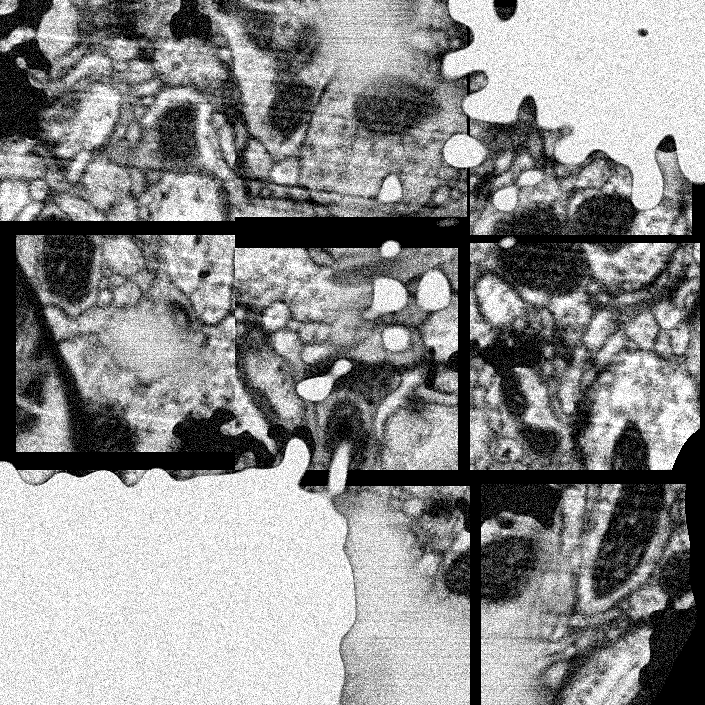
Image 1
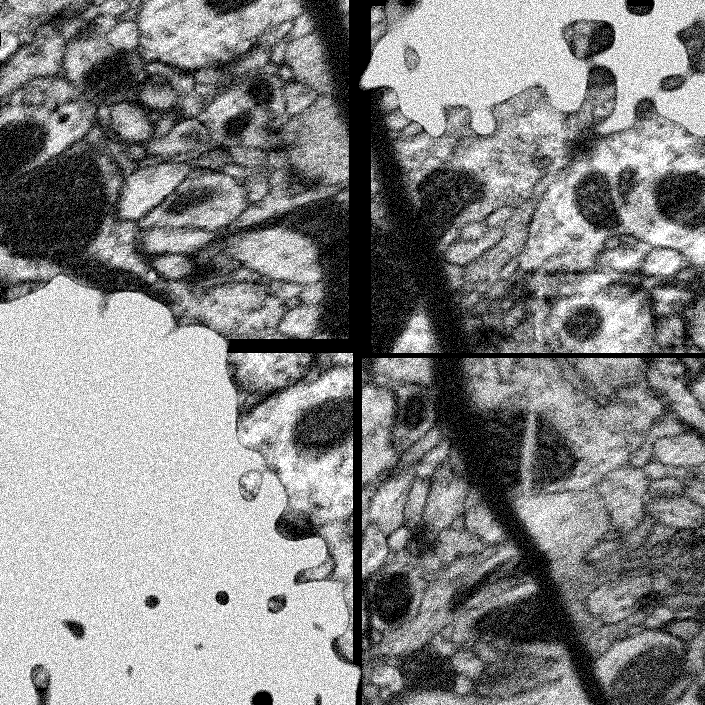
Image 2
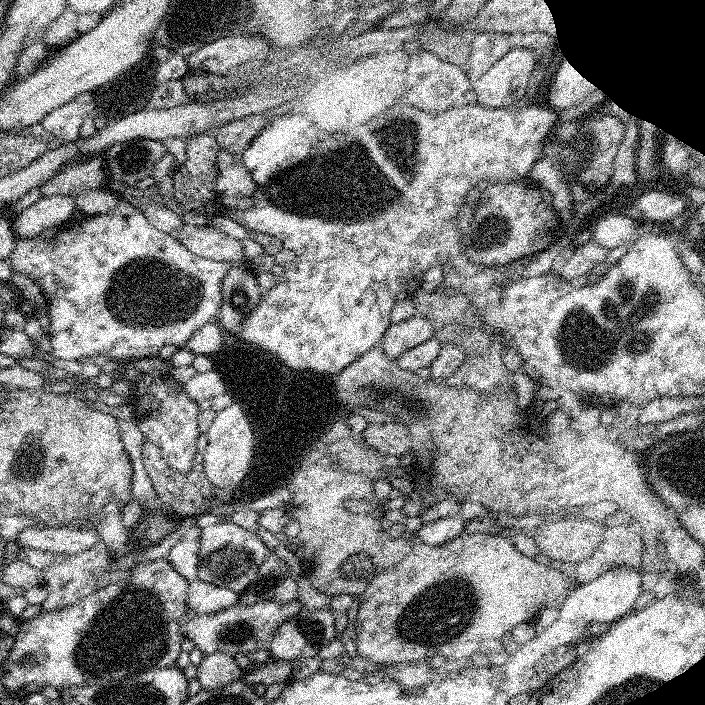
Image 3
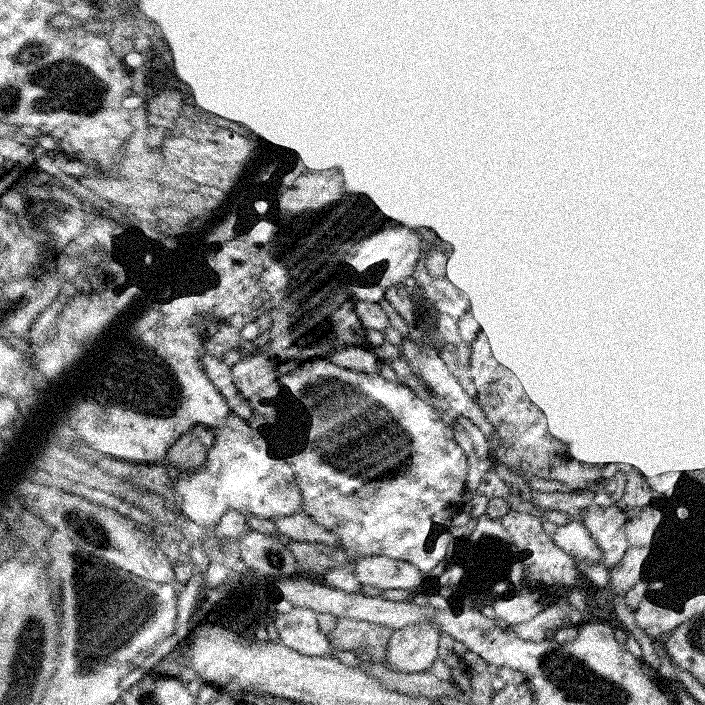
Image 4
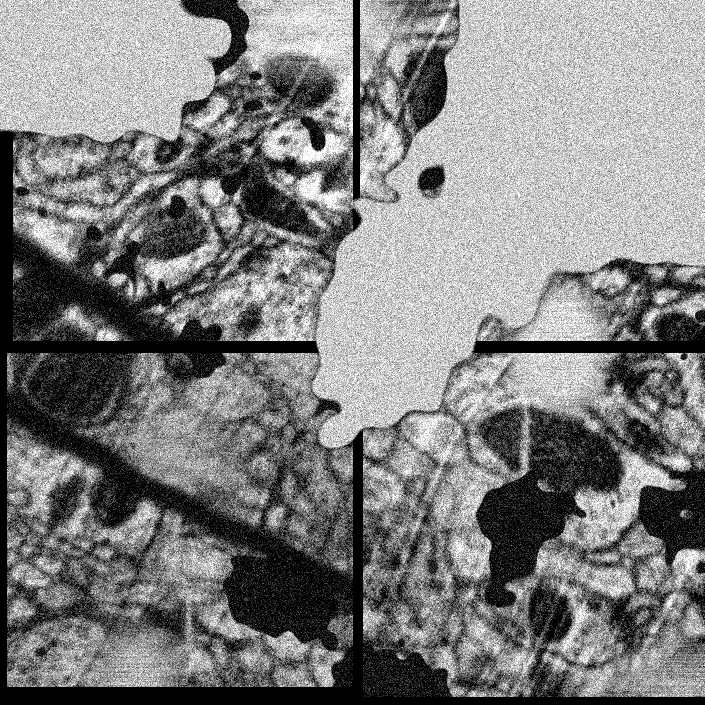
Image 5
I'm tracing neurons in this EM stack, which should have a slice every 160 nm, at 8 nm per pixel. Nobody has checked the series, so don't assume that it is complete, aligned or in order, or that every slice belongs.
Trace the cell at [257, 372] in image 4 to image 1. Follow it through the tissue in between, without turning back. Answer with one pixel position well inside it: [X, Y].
[122, 253]

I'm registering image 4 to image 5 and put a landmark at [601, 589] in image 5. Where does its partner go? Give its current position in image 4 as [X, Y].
[144, 506]

